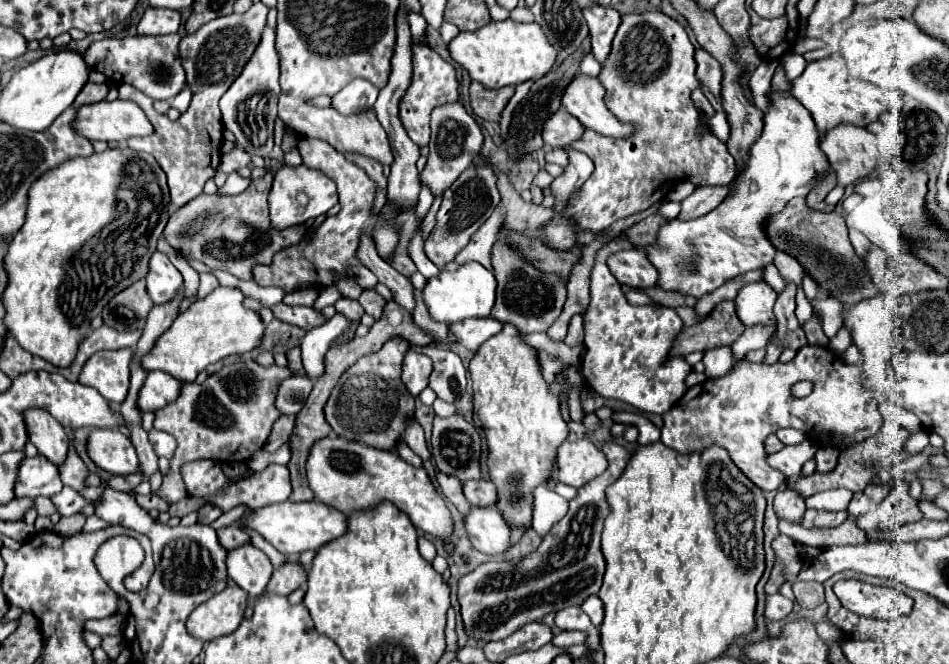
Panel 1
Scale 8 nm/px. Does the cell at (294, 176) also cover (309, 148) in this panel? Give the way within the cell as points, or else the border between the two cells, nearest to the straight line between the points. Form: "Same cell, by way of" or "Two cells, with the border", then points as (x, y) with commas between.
Two cells, with the border (302, 164), (307, 165), (312, 169), (318, 169), (318, 171), (322, 171), (324, 175), (331, 177), (332, 181), (336, 182), (339, 203)

